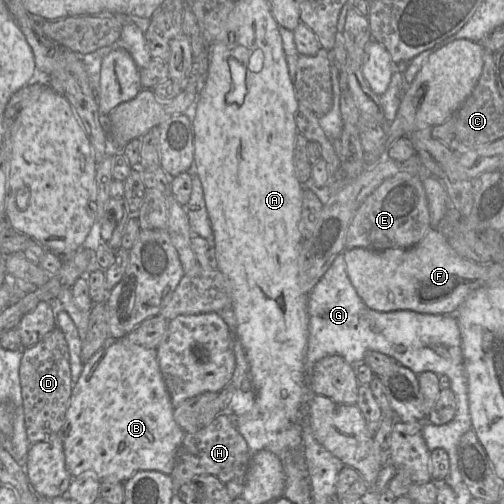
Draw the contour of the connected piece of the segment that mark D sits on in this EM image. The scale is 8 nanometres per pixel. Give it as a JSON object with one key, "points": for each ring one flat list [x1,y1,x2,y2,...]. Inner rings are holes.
{"points":[[55,327,37,344,23,349,20,383,29,442,41,442,61,431,72,394,69,351,63,332]]}

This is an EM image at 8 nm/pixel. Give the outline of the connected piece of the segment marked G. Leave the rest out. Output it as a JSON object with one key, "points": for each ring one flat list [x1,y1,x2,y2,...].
{"points":[[343,252,337,255,331,266,309,293,308,314,309,334,304,360,304,380,305,386,310,389,313,367,320,359,326,356,339,355,356,368,359,363,363,363,364,355,369,350,378,351,392,357,397,363,410,369,416,375,422,372,431,371,437,375,446,375,449,377,450,388,456,399,455,416,450,422,443,425,434,425,425,421,422,424,421,434,430,451,441,448,445,450,449,456,449,472,443,482,451,487,455,494,456,491,454,489,456,486,458,488,465,487,466,485,462,480,458,467,457,447,462,435,472,429,472,423,469,411,468,386,462,353,461,333,456,321,456,315,423,314,411,310,378,312,370,309,359,297,348,277]]}

